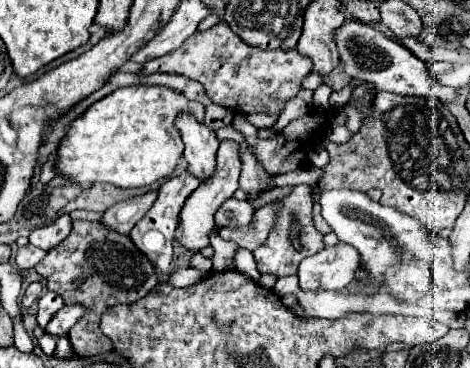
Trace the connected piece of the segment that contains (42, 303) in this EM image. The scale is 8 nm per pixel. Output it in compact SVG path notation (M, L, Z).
M46 292L38 300L38 324L40 324L40 328L44 328L52 320L54 312L58 312L62 306L64 306L64 300L58 298L56 292Z

